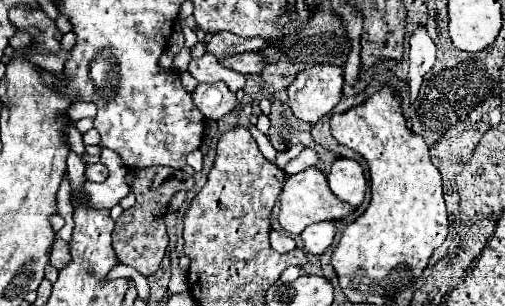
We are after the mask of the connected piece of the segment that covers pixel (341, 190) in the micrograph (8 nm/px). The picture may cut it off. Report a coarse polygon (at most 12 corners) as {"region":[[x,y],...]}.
{"region":[[337,158],[327,182],[339,200],[357,208],[367,182],[355,160]]}

